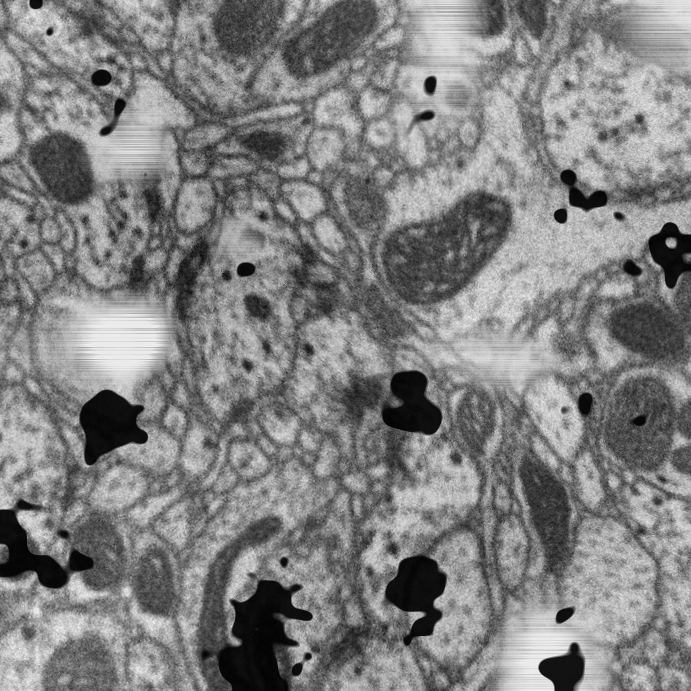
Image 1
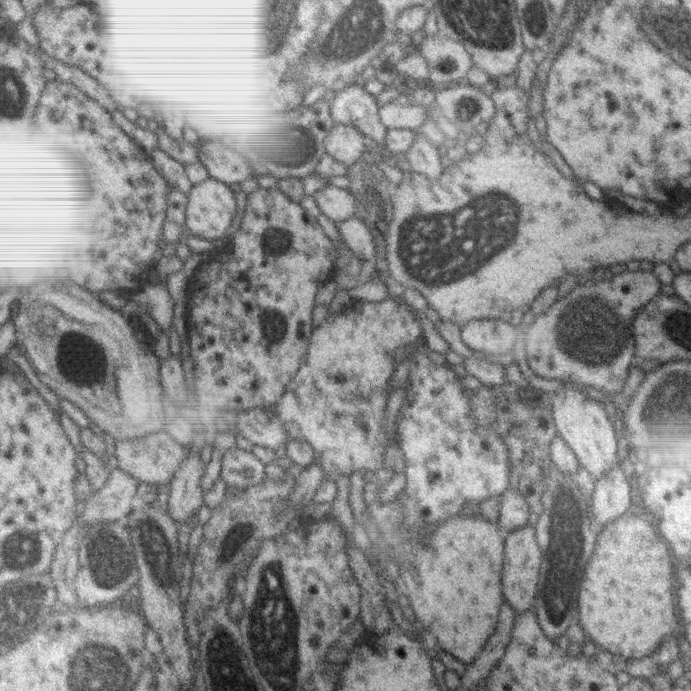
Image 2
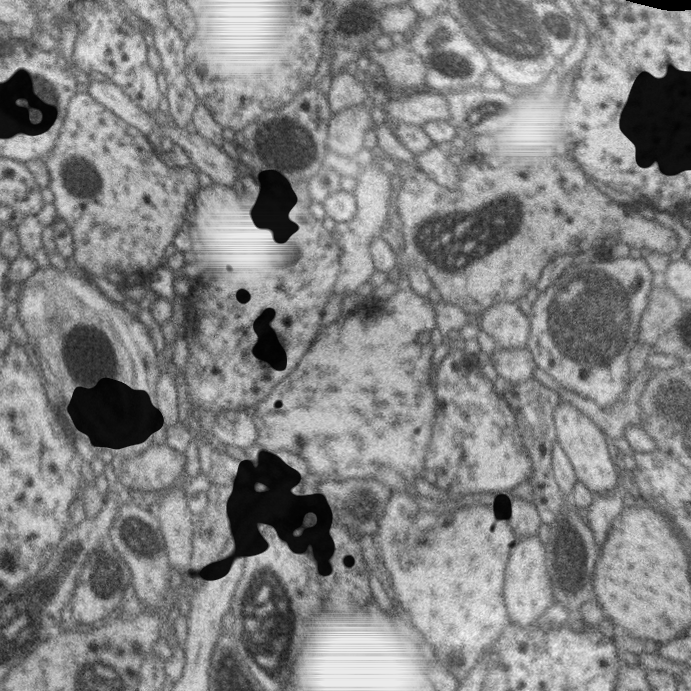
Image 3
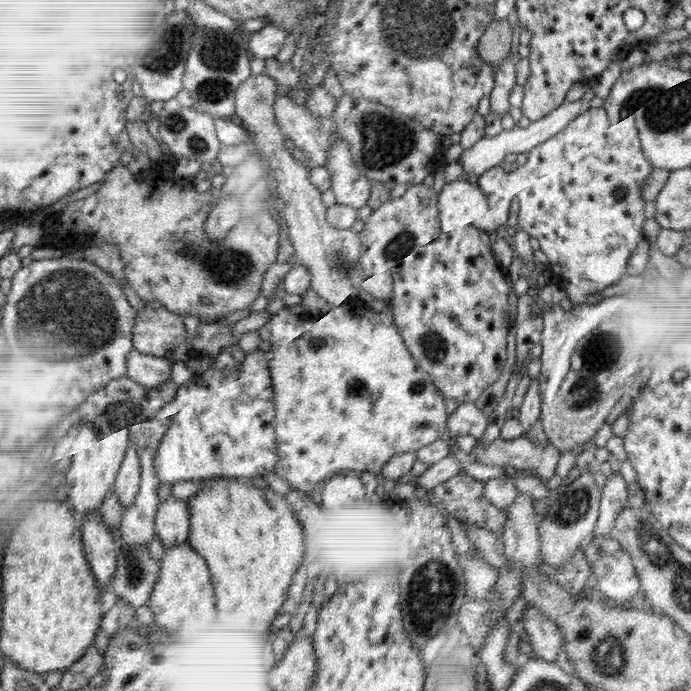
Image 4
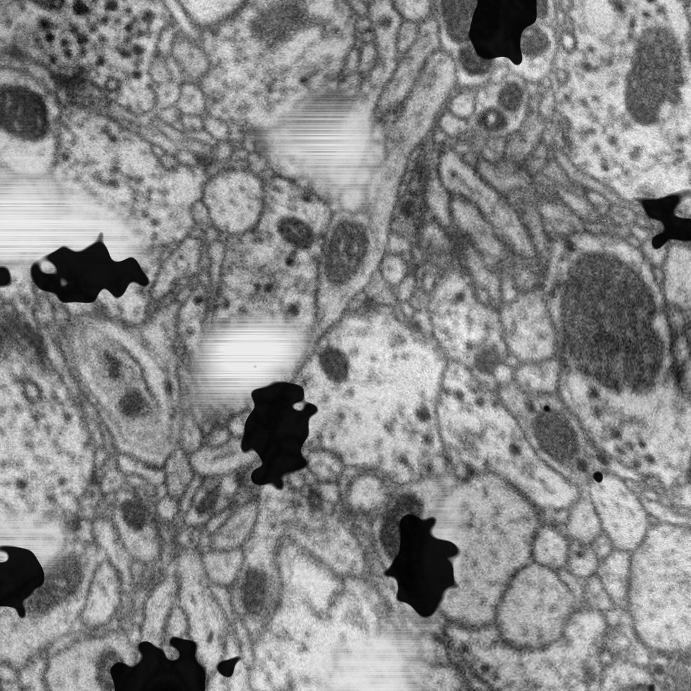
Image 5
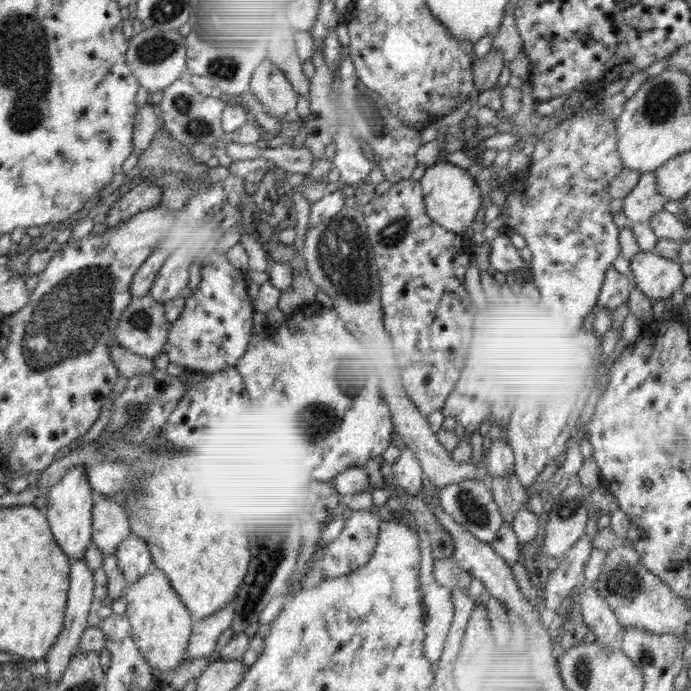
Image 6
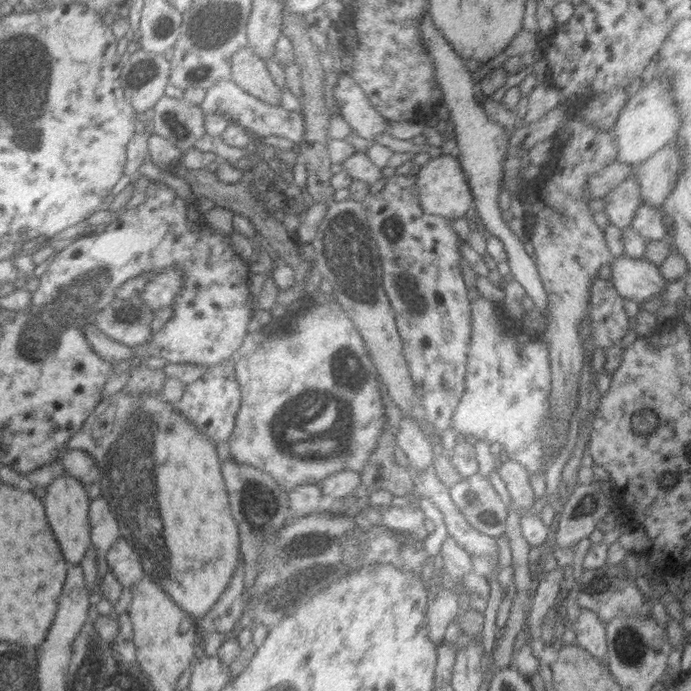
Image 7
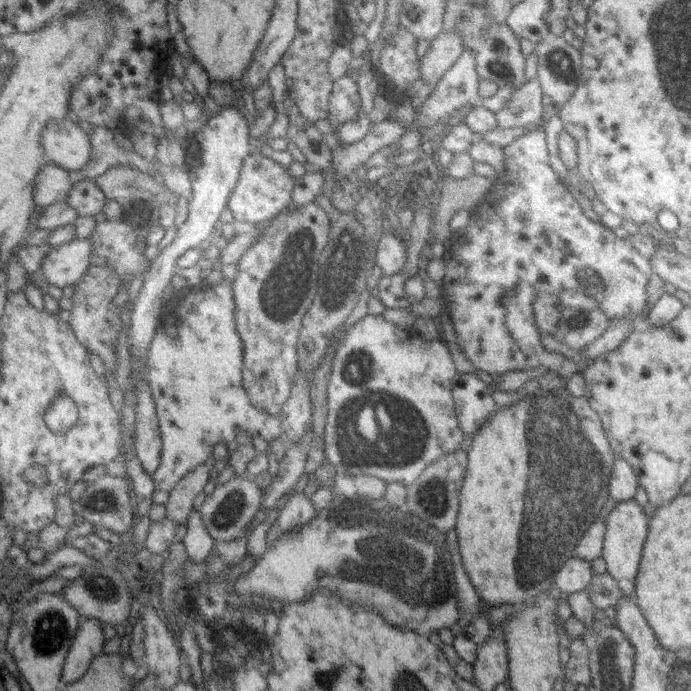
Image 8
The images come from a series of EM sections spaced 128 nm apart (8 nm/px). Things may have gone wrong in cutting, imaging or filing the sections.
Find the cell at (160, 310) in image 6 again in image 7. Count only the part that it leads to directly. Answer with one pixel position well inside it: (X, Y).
(129, 321)

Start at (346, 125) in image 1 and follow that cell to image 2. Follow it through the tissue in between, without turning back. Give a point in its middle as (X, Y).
(354, 105)

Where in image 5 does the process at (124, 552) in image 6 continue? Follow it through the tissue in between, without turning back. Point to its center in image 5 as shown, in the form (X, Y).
(550, 546)

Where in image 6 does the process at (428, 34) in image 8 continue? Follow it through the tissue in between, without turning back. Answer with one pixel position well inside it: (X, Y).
(282, 51)

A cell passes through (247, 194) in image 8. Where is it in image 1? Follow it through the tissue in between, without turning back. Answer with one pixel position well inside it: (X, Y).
(195, 203)

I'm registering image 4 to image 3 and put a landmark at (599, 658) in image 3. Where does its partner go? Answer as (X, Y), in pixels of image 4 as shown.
(115, 681)

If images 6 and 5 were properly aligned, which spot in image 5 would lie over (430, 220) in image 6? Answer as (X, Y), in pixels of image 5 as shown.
(265, 221)

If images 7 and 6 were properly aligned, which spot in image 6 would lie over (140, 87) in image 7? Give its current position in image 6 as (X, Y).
(141, 69)

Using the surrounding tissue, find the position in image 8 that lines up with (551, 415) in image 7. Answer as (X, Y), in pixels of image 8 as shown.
(154, 408)

